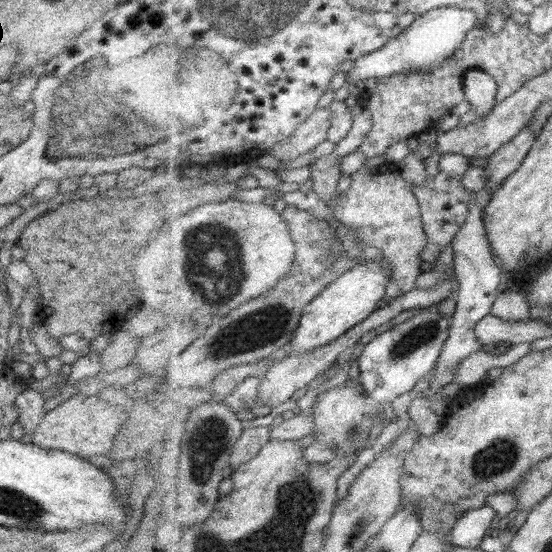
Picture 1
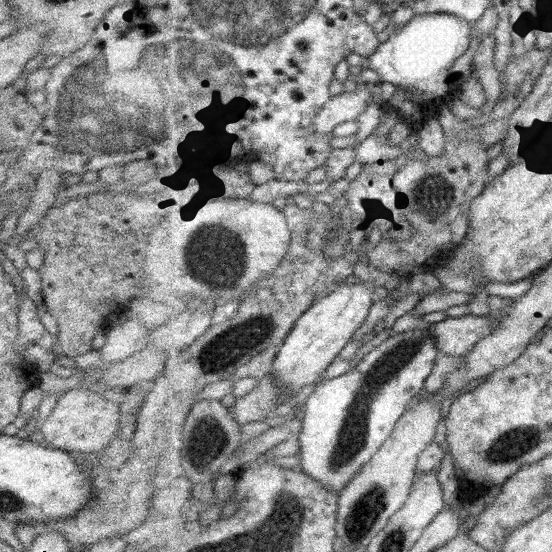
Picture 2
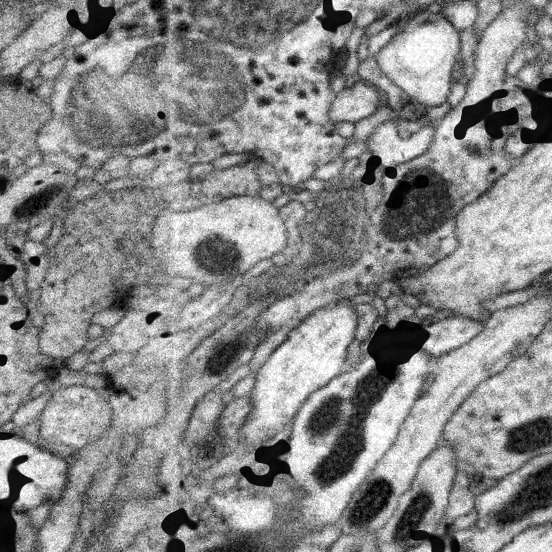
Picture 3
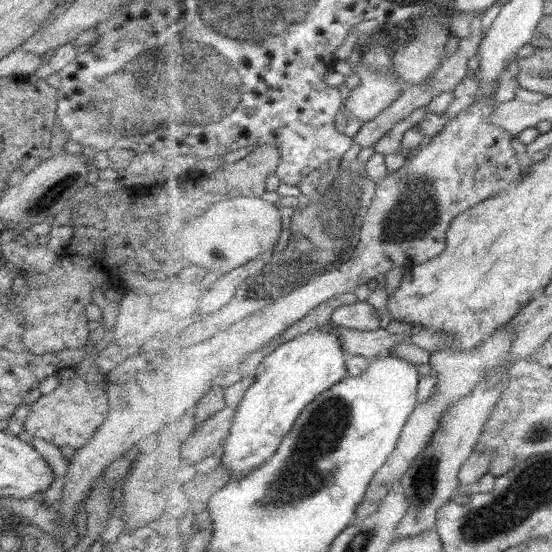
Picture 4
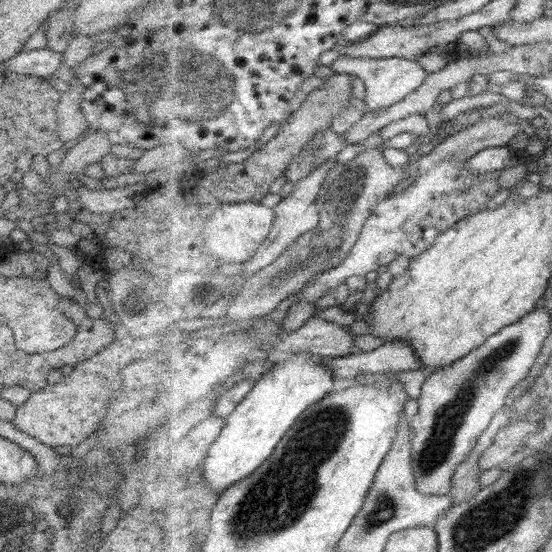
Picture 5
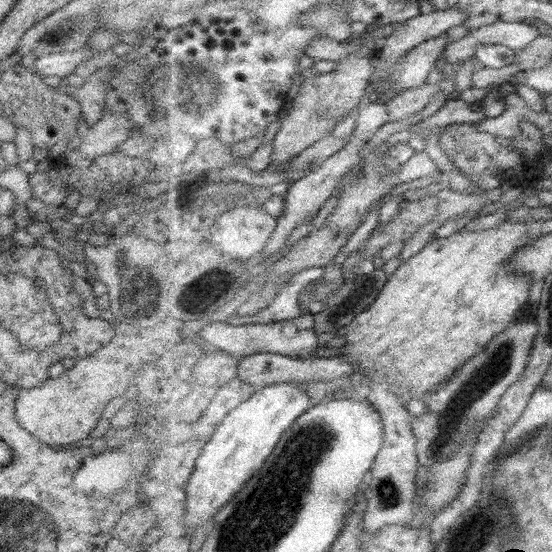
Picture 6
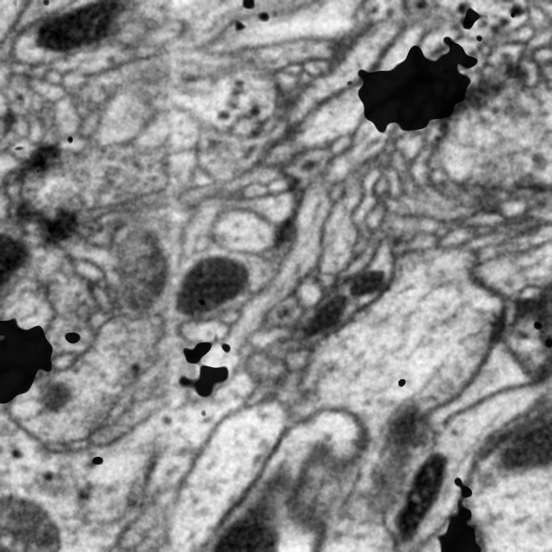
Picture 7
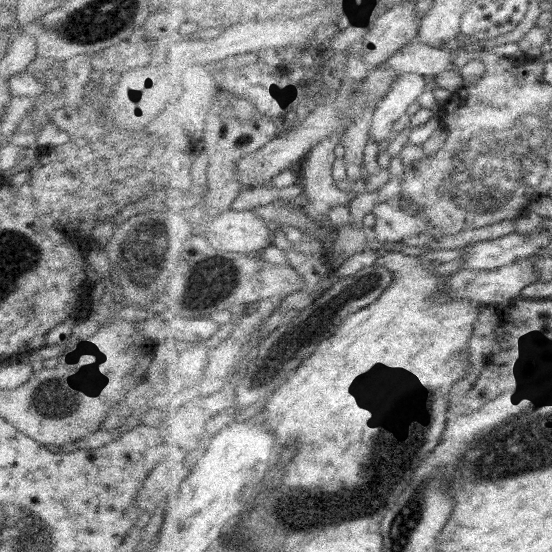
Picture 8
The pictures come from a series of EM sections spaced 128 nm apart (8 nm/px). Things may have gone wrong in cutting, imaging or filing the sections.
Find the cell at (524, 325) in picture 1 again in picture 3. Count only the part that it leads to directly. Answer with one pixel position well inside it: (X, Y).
(443, 337)

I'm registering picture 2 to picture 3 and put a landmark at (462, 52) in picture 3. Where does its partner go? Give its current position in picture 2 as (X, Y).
(462, 52)

